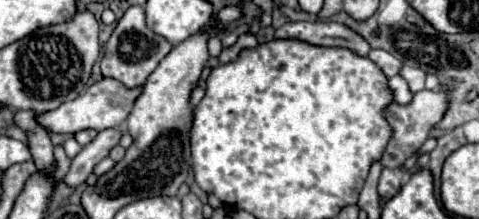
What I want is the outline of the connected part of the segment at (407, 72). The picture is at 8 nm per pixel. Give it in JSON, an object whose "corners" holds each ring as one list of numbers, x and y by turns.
{"corners":[[404,65,404,67,402,67,402,71,400,71,400,75,408,81,408,85,410,85,410,91,412,91,412,93,414,93,414,91,420,91,420,89,424,87,426,73,424,73,422,69,418,69,418,67,408,67,408,65]]}

